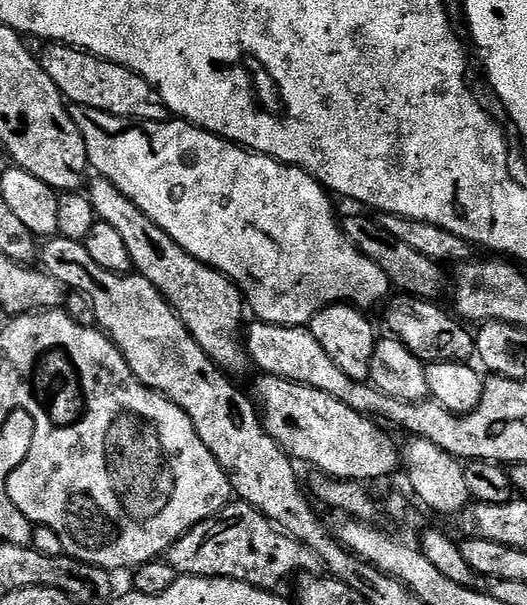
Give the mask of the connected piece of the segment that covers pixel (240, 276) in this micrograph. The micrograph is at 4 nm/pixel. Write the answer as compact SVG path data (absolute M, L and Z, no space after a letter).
M87 106L69 107L70 118L74 122L74 127L80 132L83 144L86 147L86 160L91 167L94 166L101 177L107 178L144 216L151 218L164 233L172 236L180 248L184 248L193 258L200 260L213 270L219 270L226 275L239 290L242 291L245 301L254 309L253 317L263 322L271 322L277 326L306 326L314 319L314 315L319 314L326 306L337 306L339 304L349 304L359 308L374 306L385 303L392 290L390 277L368 256L364 256L346 238L346 233L342 231L339 215L334 215L334 206L331 195L325 186L319 184L308 172L304 172L295 166L285 166L283 162L277 162L275 158L269 158L267 154L255 154L254 151L246 149L245 146L237 146L235 142L227 142L224 138L217 138L215 134L209 134L207 130L202 130L199 126L192 125L191 122L181 120L167 120L164 122L136 122L129 118L117 118L107 114L105 110L88 108Z

